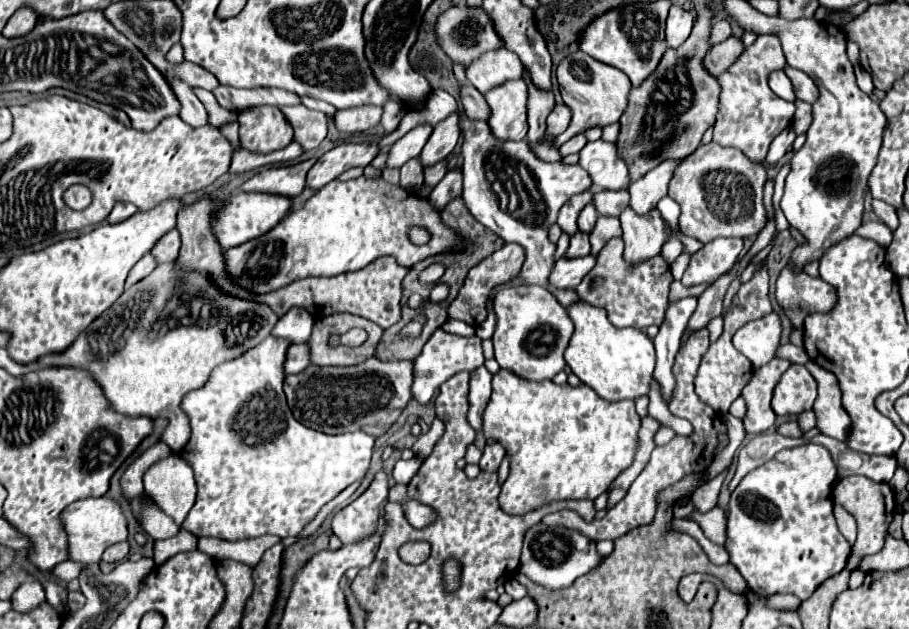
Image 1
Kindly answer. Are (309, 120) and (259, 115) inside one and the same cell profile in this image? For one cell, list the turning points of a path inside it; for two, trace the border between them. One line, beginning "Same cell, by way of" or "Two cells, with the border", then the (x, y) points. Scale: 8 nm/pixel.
Two cells, with the border (281, 107), (282, 112), (286, 115), (286, 118), (290, 121), (291, 127), (293, 128), (293, 141)

